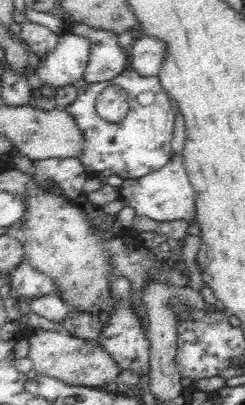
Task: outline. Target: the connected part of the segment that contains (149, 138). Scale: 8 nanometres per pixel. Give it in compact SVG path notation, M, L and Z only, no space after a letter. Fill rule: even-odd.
M127 68L110 81L87 83L77 88L77 98L66 108L85 135L85 150L79 160L89 172L111 170L124 180L138 179L163 168L173 156L173 138L176 109L159 77L139 76L133 68ZM118 84L125 89L129 99L129 112L117 124L103 120L96 110L96 98L107 86Z

